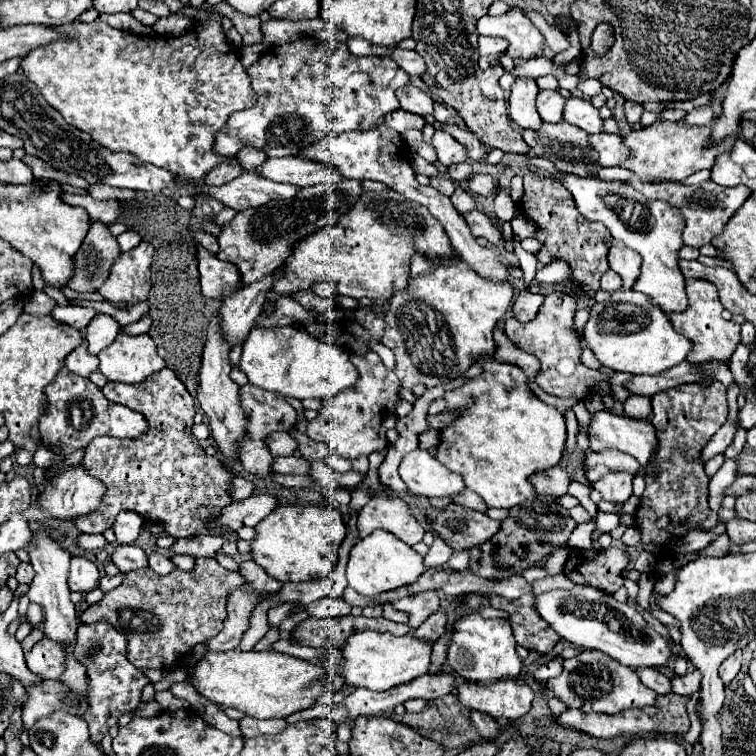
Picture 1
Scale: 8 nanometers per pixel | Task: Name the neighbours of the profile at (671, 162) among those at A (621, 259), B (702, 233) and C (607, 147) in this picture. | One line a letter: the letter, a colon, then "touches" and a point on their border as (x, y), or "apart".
A: apart
B: touches (644, 180)
C: touches (628, 149)

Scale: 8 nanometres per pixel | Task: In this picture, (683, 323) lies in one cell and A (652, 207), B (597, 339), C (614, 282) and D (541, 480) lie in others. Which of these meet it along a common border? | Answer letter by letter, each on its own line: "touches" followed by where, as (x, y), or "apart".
A: touches (687, 300)
B: touches (682, 335)
C: apart
D: apart

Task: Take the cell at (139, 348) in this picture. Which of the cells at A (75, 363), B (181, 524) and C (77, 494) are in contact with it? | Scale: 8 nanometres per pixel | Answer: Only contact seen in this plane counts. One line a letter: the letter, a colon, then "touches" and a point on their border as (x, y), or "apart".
A: touches (99, 361)
B: touches (139, 381)
C: apart

